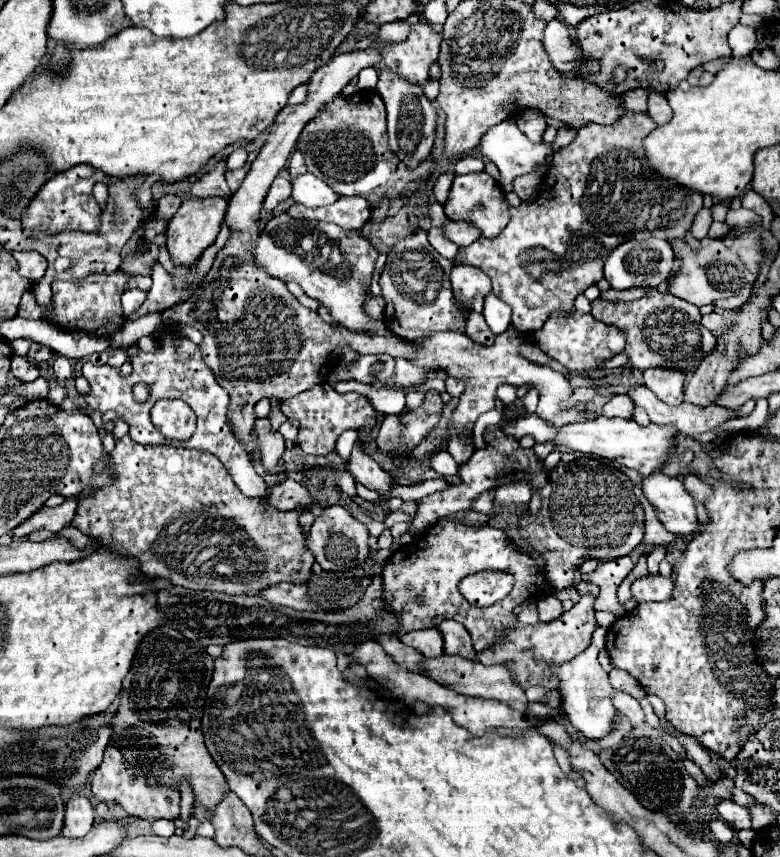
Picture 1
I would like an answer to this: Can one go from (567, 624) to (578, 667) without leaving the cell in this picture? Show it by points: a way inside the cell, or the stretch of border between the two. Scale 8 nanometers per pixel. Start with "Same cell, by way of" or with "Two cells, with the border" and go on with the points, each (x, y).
Two cells, with the border (558, 666), (563, 665), (565, 662), (570, 662), (581, 652), (584, 652), (589, 647), (591, 638)

